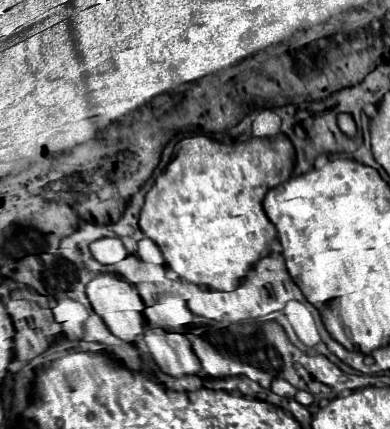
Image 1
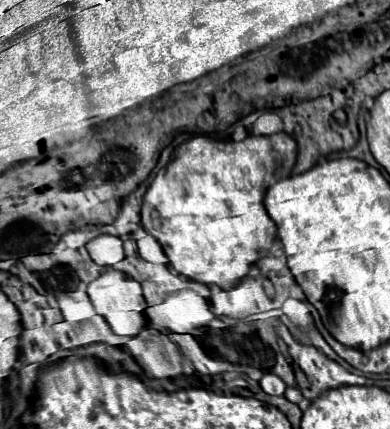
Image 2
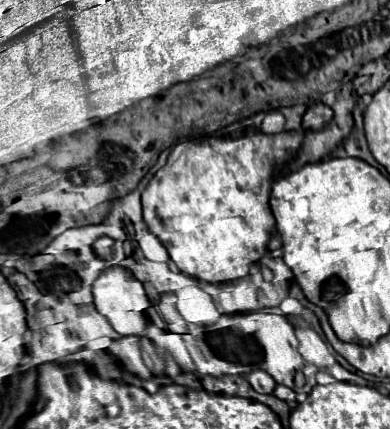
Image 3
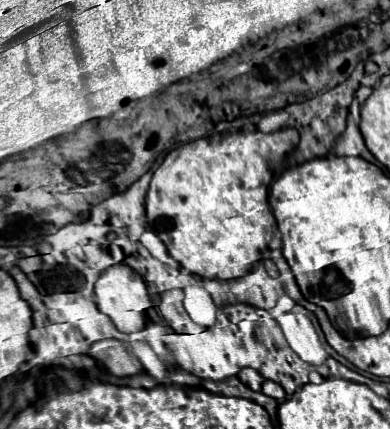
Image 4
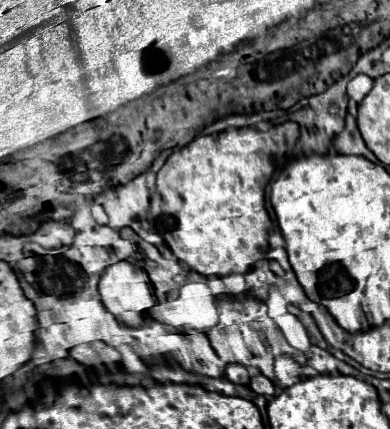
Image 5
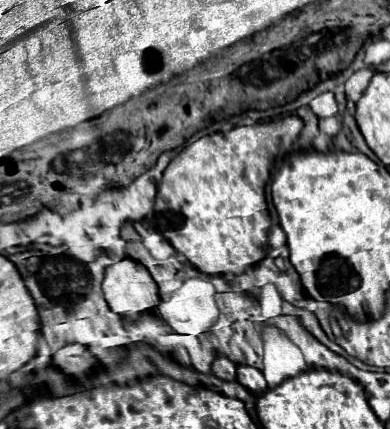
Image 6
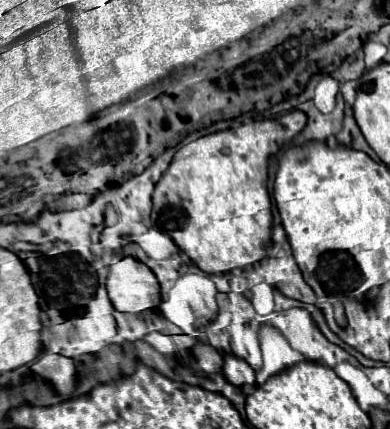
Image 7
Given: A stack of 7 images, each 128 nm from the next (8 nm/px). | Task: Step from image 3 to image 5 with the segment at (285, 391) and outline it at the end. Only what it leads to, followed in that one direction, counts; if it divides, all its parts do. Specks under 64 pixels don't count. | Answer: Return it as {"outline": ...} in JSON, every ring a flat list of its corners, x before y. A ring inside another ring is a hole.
{"outline":[[258,374,258,376,254,376,254,378,252,378,250,388,252,388,256,394,268,396,268,398,272,398,272,396,276,394,274,382,272,382,272,380,268,380,268,378,266,378,266,376,262,376,262,374]]}

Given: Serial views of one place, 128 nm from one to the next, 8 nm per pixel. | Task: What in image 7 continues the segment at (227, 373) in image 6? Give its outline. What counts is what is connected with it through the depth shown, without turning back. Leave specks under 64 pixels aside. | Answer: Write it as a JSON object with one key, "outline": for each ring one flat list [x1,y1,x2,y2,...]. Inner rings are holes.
{"outline":[[198,342,196,346,194,346,194,356,198,358,198,366,204,370,204,372,208,372,208,374,214,374,214,372,222,372,222,366,224,366,224,356,216,350,216,348,212,348,212,346,208,346,208,344,202,344,202,342]]}

